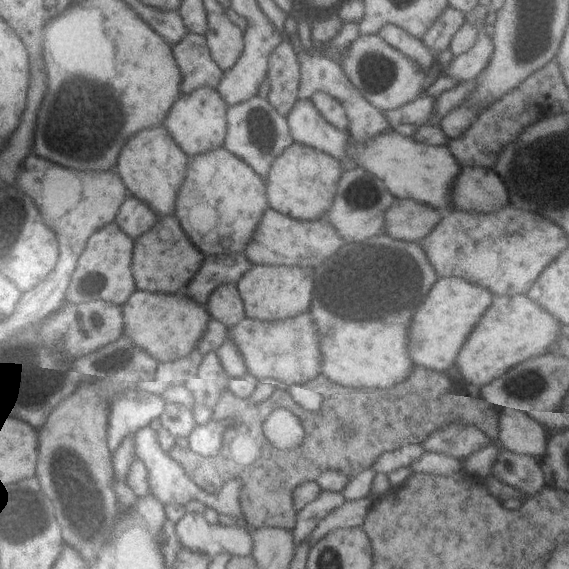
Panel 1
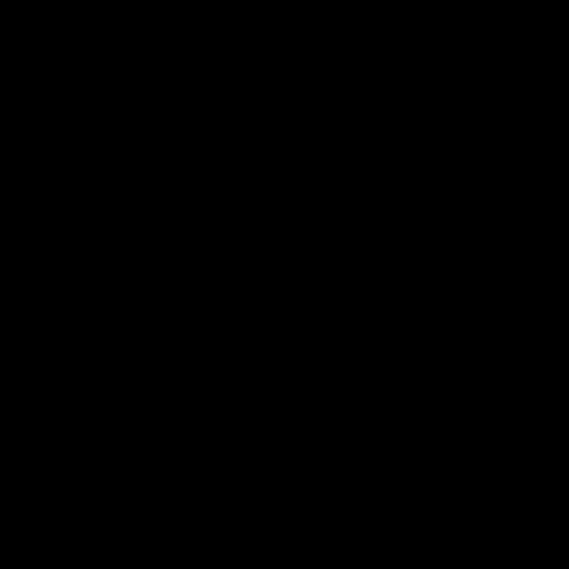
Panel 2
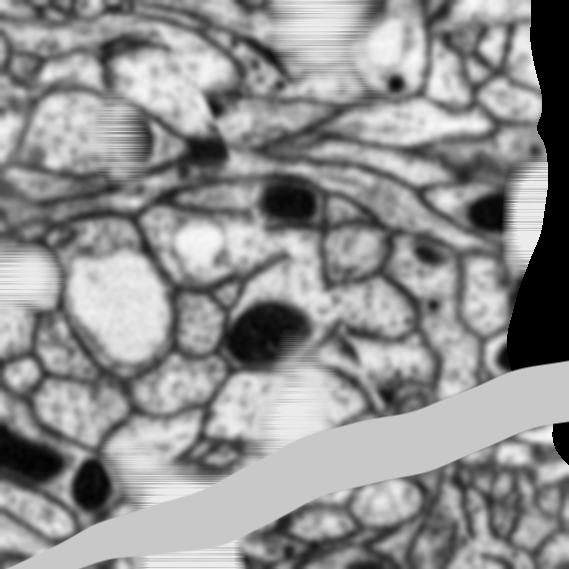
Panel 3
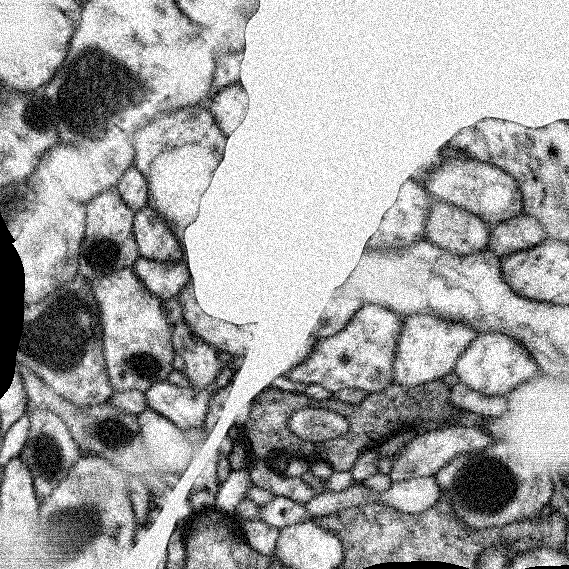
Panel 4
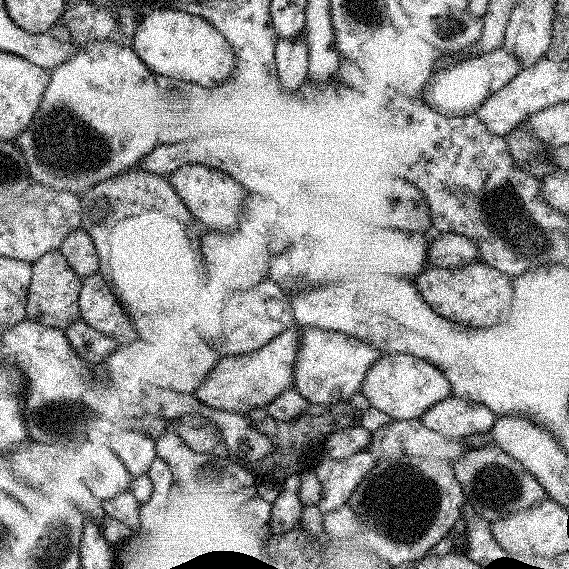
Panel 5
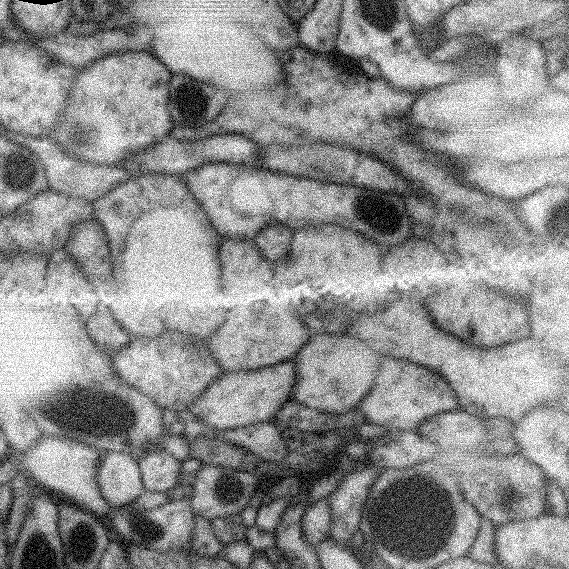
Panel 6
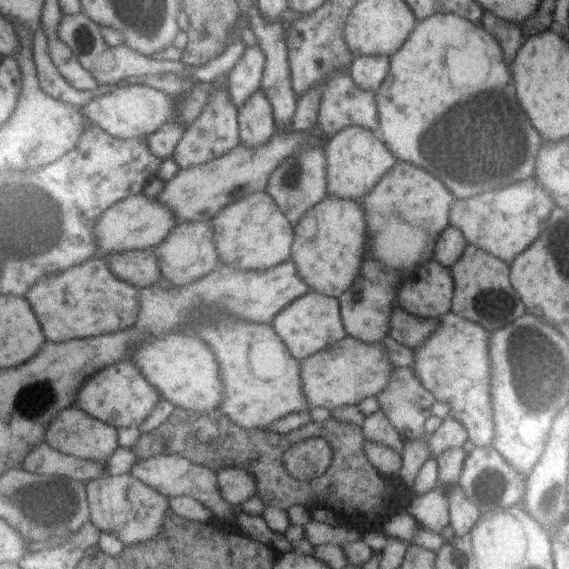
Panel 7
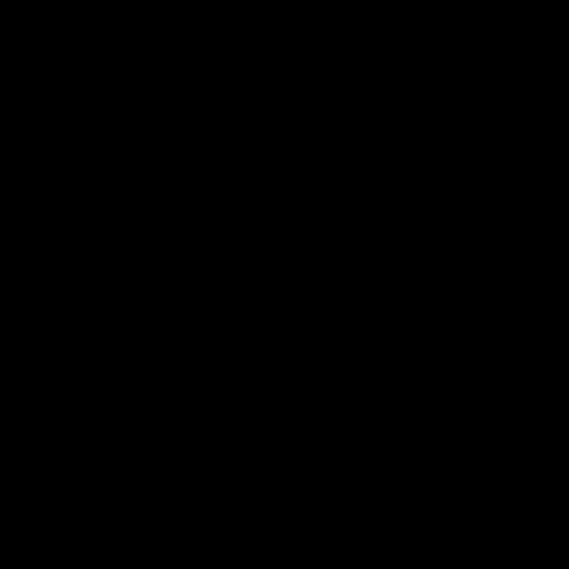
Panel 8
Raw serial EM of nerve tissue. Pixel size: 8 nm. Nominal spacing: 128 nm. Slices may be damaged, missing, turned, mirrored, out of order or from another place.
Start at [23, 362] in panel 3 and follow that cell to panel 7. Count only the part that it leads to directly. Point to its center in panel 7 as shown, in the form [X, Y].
[411, 331]

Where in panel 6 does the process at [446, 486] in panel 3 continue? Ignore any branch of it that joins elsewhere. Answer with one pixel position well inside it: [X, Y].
[510, 488]

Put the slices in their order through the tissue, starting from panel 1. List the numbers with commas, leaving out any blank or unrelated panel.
1, 7, 4, 5, 6, 3

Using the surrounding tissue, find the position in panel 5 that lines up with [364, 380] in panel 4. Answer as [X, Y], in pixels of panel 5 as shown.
[287, 395]

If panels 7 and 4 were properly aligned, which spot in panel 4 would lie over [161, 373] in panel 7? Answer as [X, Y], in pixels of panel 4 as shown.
[471, 341]

